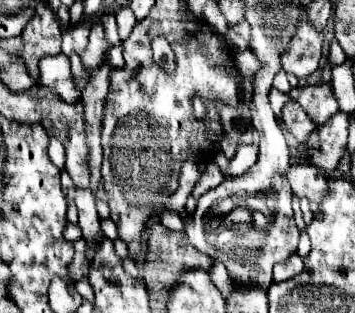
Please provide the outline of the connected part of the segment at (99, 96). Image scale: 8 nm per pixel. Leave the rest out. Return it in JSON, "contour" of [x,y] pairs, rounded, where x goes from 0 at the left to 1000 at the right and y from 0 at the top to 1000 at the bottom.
{"contour":[[[287,201],[287,220],[265,227],[259,252],[248,259],[242,284],[231,291],[237,323],[237,367],[248,387],[248,470],[259,476],[259,521],[254,521],[254,559],[265,610],[282,585],[282,521],[287,521],[287,470],[282,470],[282,387],[287,387],[287,329],[304,297],[304,208]]]}

